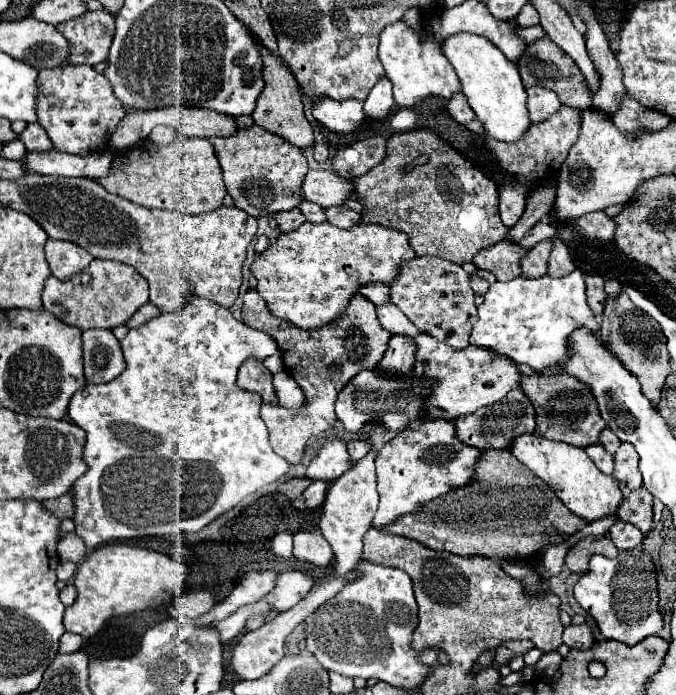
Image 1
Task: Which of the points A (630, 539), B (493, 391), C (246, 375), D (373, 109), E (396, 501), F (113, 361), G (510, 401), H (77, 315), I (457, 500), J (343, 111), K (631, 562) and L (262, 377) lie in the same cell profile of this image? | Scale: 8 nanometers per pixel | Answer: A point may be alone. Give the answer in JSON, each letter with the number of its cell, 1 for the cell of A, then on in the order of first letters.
{"A":1,"B":2,"C":3,"D":4,"E":5,"F":6,"G":7,"H":8,"I":9,"J":10,"K":11,"L":3}

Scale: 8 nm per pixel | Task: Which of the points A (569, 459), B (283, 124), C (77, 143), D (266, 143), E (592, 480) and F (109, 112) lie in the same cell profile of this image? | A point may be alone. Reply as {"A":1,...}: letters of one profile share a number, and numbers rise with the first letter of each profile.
{"A":1,"B":2,"C":3,"D":4,"E":1,"F":3}

